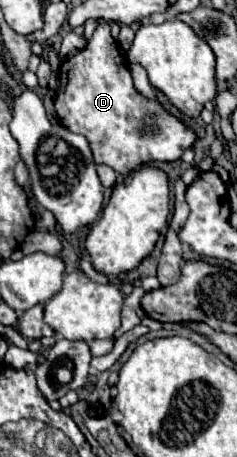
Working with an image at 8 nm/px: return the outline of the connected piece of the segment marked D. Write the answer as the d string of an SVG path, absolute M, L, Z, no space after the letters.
M100 22L88 44L66 60L60 68L60 88L56 92L56 114L60 124L86 136L94 162L106 164L118 174L130 174L148 162L174 162L196 142L196 132L172 116L158 100L144 98L132 82L128 66L120 62L120 50L110 36L110 24Z

